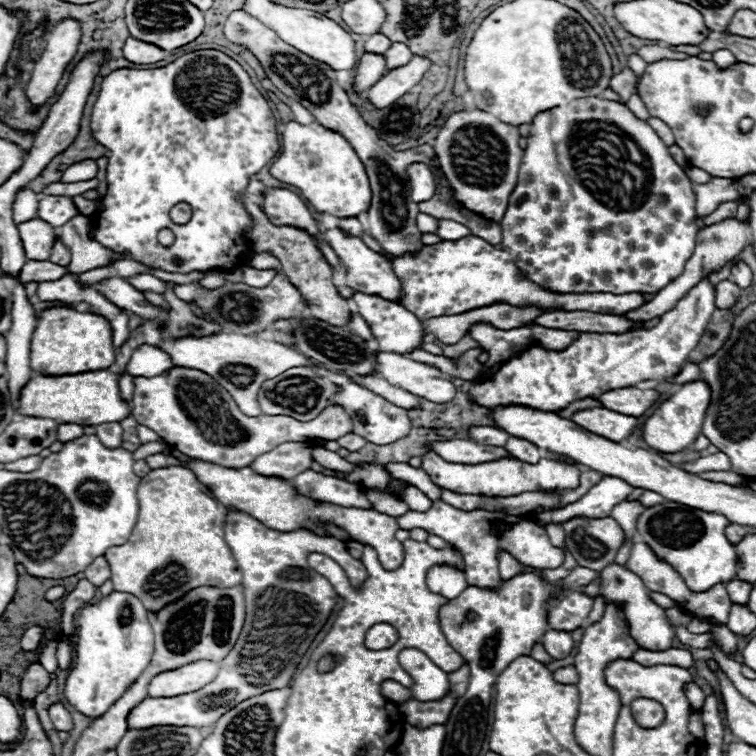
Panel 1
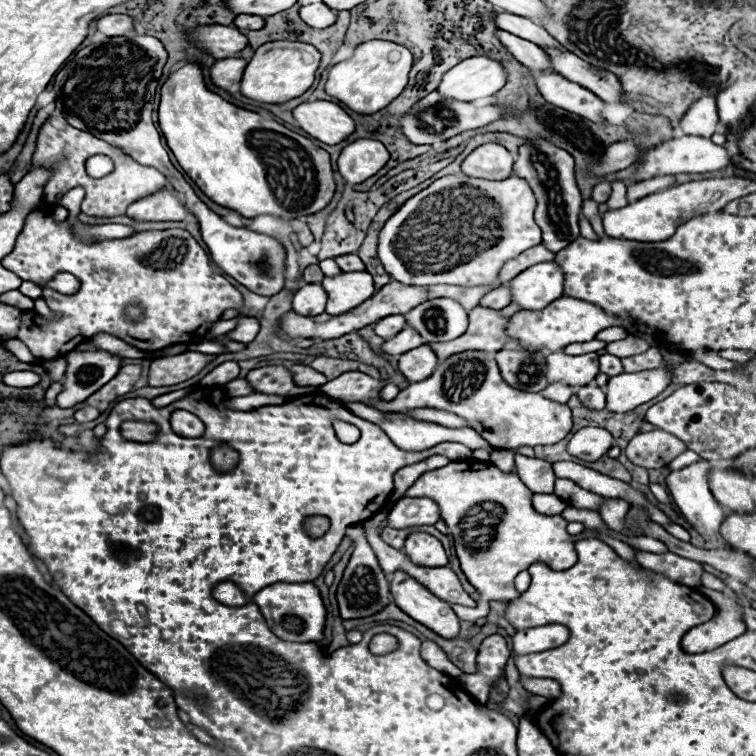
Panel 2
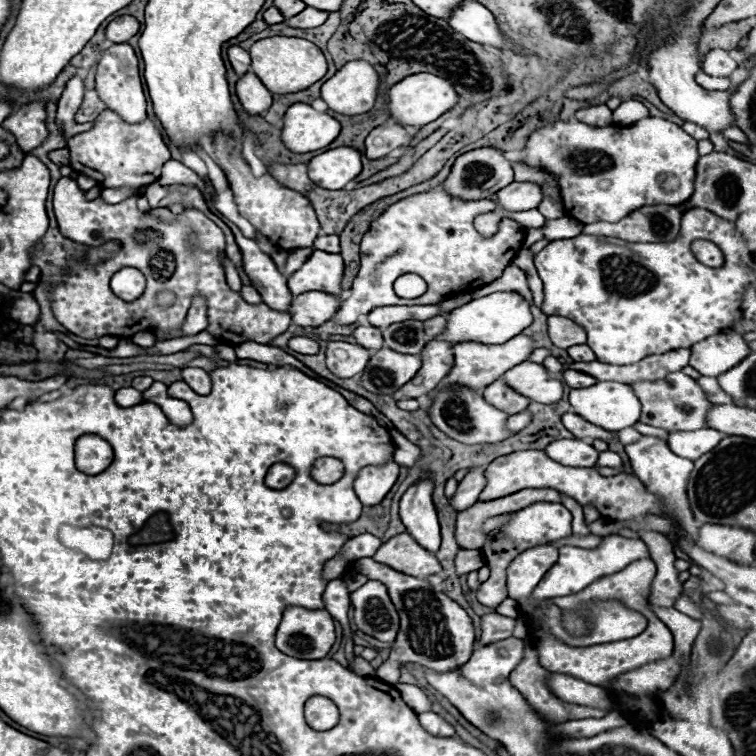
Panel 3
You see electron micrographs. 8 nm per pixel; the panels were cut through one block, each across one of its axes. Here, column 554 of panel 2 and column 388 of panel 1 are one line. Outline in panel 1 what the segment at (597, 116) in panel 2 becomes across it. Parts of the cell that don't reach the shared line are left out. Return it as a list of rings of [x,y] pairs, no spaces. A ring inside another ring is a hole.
[[[414,56],[406,66],[400,66],[396,70],[388,72],[366,92],[370,104],[376,106],[378,110],[392,106],[398,98],[402,98],[406,92],[410,92],[412,86],[416,86],[422,80],[422,76],[428,68],[430,68],[428,58]]]

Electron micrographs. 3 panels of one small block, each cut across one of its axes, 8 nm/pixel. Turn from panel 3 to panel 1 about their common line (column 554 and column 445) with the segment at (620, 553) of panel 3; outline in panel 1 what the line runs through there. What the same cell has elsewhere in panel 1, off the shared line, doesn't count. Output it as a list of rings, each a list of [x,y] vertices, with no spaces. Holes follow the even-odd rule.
[[[448,564],[432,566],[428,570],[426,584],[428,584],[428,590],[432,590],[434,594],[440,594],[448,600],[454,600],[456,596],[460,596],[460,592],[468,586],[464,570],[458,570]]]

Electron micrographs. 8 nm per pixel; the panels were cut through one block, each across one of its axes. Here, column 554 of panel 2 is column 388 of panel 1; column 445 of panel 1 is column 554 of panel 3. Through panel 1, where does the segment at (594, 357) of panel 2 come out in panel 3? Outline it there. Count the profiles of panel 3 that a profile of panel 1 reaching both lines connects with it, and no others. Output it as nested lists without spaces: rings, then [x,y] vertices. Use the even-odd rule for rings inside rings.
[[[522,362],[504,374],[508,386],[522,396],[540,404],[554,404],[562,398],[562,382],[556,374],[548,372],[544,364]]]

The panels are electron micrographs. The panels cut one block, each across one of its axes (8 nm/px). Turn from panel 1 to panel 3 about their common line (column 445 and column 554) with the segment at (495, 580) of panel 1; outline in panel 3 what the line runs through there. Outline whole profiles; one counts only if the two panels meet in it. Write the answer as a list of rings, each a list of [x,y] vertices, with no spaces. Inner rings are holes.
[[[534,502],[518,512],[512,514],[510,522],[498,530],[492,530],[488,534],[486,546],[482,548],[482,554],[486,556],[486,562],[490,564],[490,578],[482,584],[482,588],[476,592],[478,600],[484,606],[490,608],[498,608],[502,600],[508,598],[506,592],[506,568],[508,564],[524,550],[534,548],[538,544],[546,544],[546,542],[554,542],[560,538],[566,538],[572,534],[572,514],[558,502]]]

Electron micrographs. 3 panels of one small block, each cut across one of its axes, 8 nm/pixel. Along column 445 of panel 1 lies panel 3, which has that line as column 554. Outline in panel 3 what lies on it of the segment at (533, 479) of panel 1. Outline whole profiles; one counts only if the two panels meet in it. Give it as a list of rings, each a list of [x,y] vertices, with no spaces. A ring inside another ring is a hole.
[[[522,450],[518,454],[506,454],[490,462],[486,468],[486,486],[478,500],[488,502],[494,498],[504,498],[524,488],[554,488],[558,492],[572,496],[582,506],[596,506],[598,512],[610,520],[632,520],[646,514],[668,514],[662,502],[654,494],[650,494],[636,476],[600,476],[594,468],[562,466],[548,458],[544,450]]]

